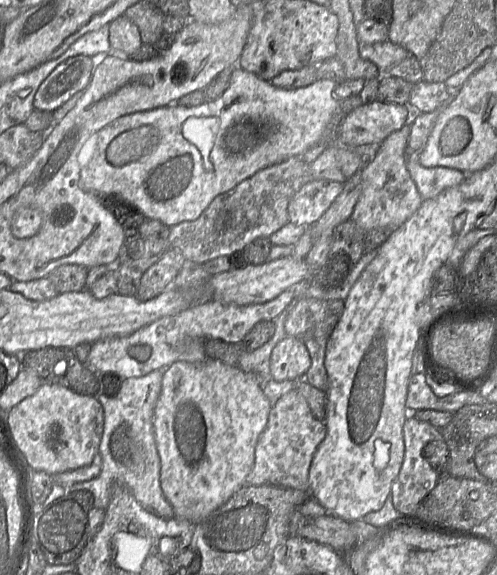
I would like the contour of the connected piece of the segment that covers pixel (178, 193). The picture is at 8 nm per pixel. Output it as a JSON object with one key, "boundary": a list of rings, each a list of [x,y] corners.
{"boundary":[[[236,65],[233,67],[229,87],[215,100],[206,100],[201,105],[193,107],[169,104],[153,110],[131,113],[114,120],[99,130],[96,133],[97,143],[93,156],[89,163],[81,168],[80,187],[90,193],[98,194],[99,200],[106,199],[107,196],[114,196],[116,198],[111,201],[125,203],[128,206],[132,205],[135,210],[140,211],[146,218],[156,219],[168,227],[173,227],[185,221],[194,221],[215,197],[233,189],[258,171],[290,158],[300,157],[320,142],[336,145],[339,124],[343,118],[340,102],[333,96],[336,86],[337,83],[332,80],[317,80],[304,88],[281,89]]]}

